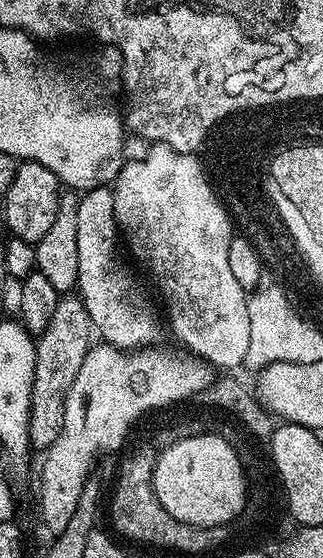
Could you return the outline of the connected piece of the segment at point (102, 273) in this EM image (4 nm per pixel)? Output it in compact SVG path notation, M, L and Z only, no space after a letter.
M107 186L86 191L77 208L77 293L89 312L89 320L93 320L95 334L103 337L100 339L106 345L119 350L147 348L159 338L159 318L150 300L143 298L138 280L119 263L115 238L117 242L112 191Z

